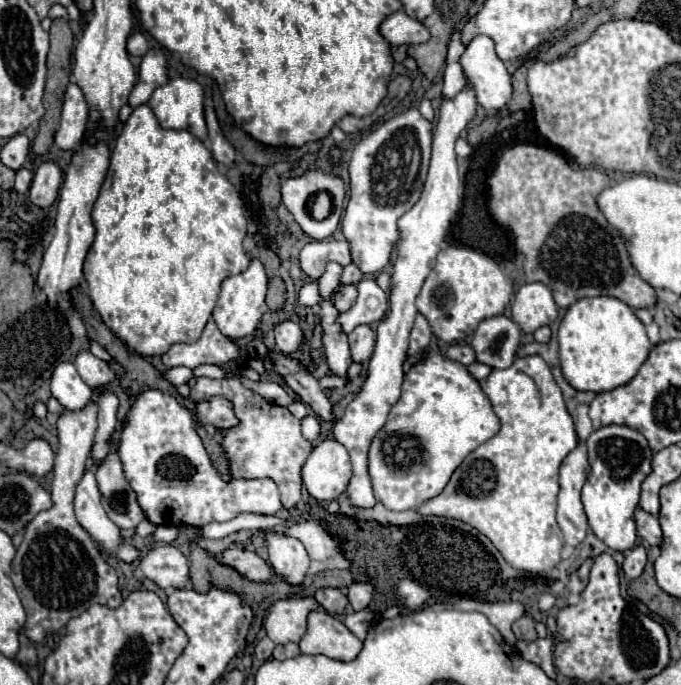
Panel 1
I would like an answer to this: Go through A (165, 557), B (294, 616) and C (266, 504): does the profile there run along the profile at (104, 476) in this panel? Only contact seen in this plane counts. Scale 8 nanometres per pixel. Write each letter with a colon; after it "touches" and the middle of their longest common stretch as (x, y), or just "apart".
A: apart
B: apart
C: touches (127, 480)

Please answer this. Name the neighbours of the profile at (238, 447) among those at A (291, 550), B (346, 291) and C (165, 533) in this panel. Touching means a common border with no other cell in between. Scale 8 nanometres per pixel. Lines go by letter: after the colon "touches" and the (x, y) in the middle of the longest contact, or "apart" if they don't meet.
A: apart
B: apart
C: apart

